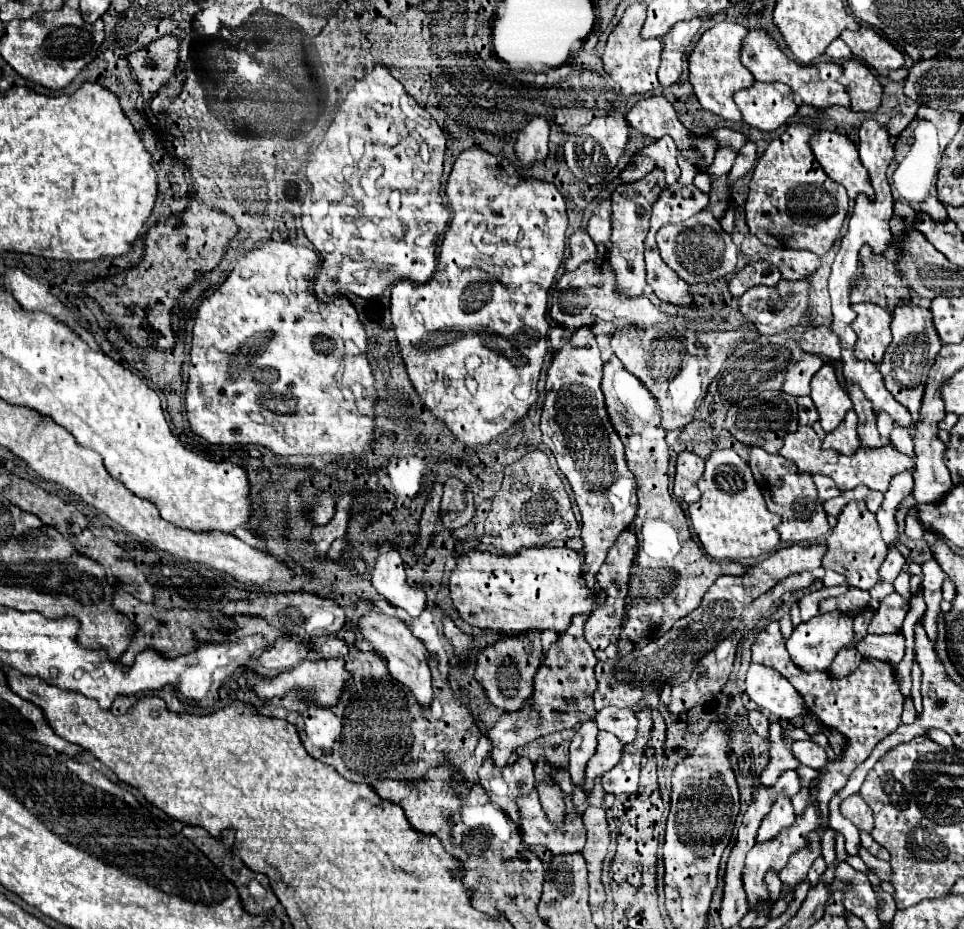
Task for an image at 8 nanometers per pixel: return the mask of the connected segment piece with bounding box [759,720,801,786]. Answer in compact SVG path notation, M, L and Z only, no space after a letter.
M771 720L769 740L771 740L771 750L769 750L771 762L765 766L765 770L763 770L761 776L759 776L759 780L761 780L765 786L773 784L783 770L787 770L787 768L795 768L795 770L797 770L797 768L801 766L801 764L795 760L795 756L791 754L791 750L787 748L785 738L783 738L783 732L781 732L781 726L777 724L777 720Z

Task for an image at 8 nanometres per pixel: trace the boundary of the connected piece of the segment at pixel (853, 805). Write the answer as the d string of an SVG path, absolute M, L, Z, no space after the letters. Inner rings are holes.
M853 794L841 802L841 814L851 820L859 828L859 832L871 832L875 828L871 808L859 798L859 794Z

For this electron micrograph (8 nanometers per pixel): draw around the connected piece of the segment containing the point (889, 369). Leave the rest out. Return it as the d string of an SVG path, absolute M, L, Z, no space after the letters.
M899 306L893 312L893 322L891 322L891 332L893 332L893 342L887 348L887 354L883 356L883 362L879 364L879 372L883 374L887 390L893 394L897 402L901 402L911 416L919 416L921 400L925 394L925 384L929 370L935 362L935 356L939 348L943 346L935 334L935 328L931 324L931 312L923 306Z

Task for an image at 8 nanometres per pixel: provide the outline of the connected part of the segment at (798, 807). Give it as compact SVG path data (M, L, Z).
M805 788L801 794L797 794L797 796L791 798L797 816L803 816L803 812L805 812L805 808L807 808L807 798L809 798L809 790L807 790L807 788Z

